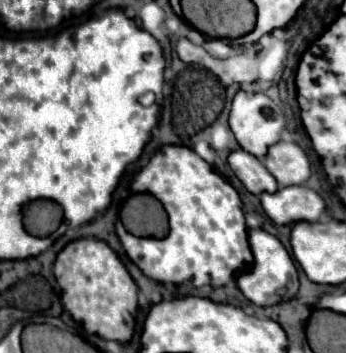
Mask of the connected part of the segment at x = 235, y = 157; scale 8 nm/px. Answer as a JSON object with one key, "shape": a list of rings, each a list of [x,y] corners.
{"shape":[[[239,149],[229,155],[229,165],[239,177],[239,181],[245,185],[245,189],[253,195],[261,195],[263,191],[277,191],[275,177],[265,169],[265,165],[255,159],[251,153]]]}

